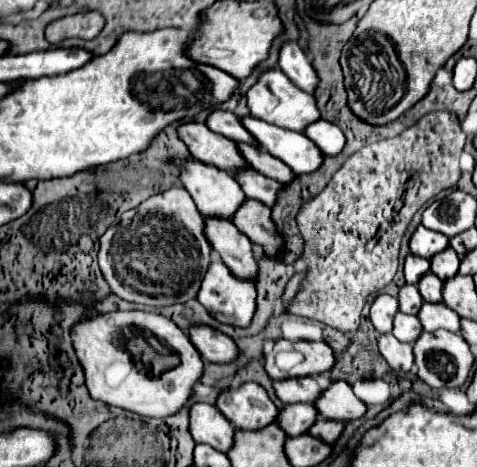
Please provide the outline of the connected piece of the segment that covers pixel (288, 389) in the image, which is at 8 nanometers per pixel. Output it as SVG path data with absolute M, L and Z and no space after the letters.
M311 376L291 378L291 380L273 380L273 390L283 404L295 404L295 402L313 404L323 392L323 388Z

